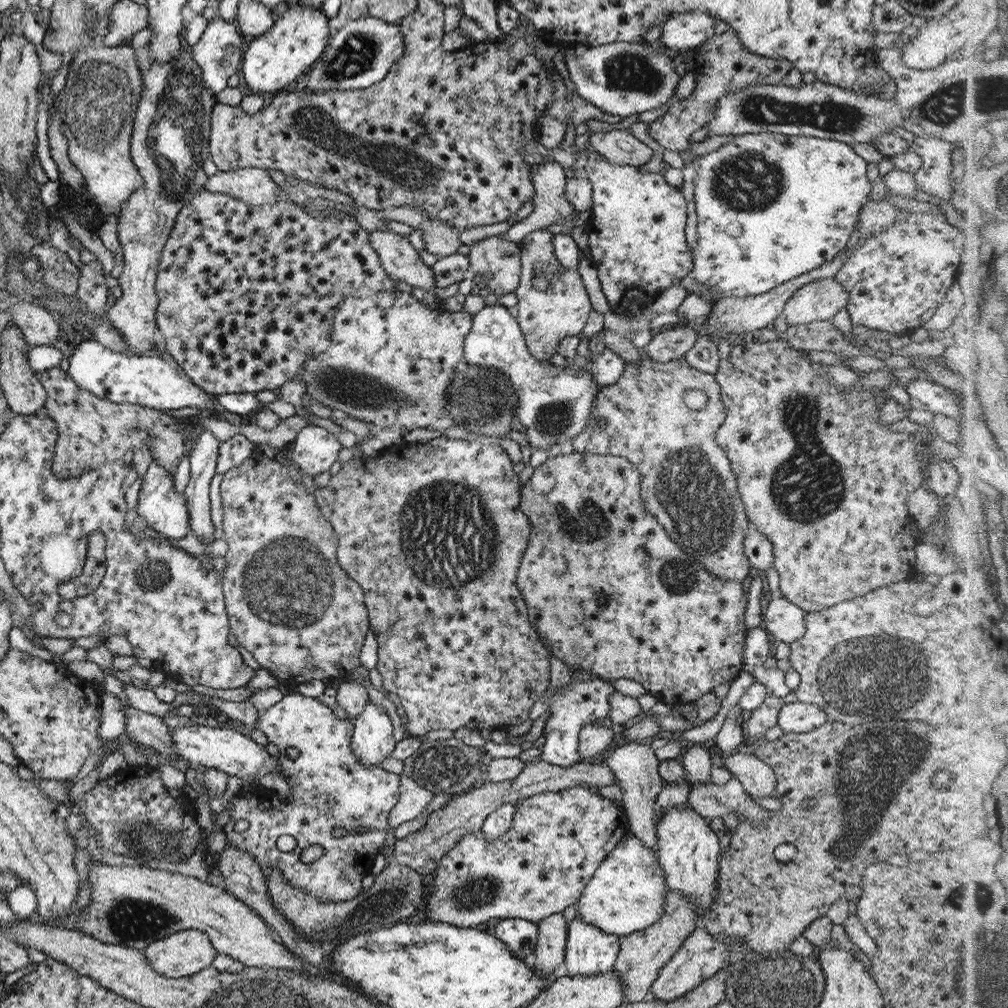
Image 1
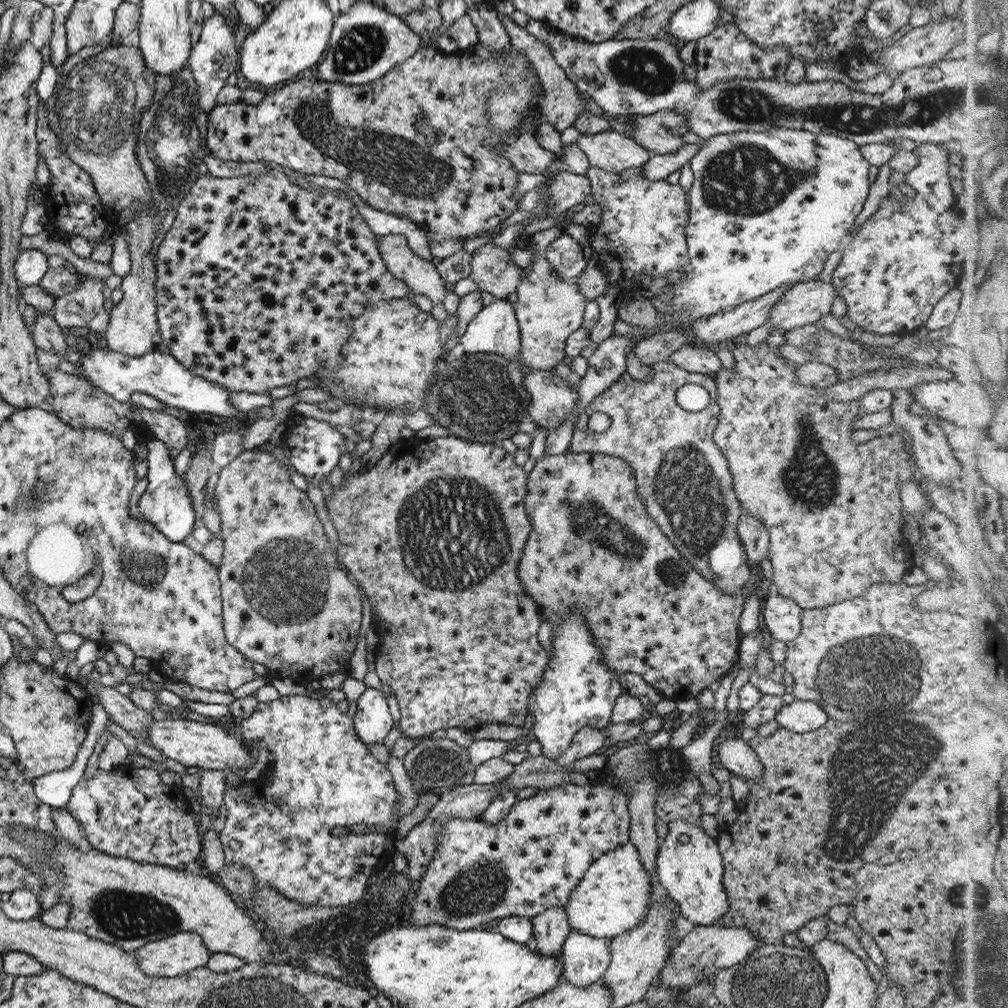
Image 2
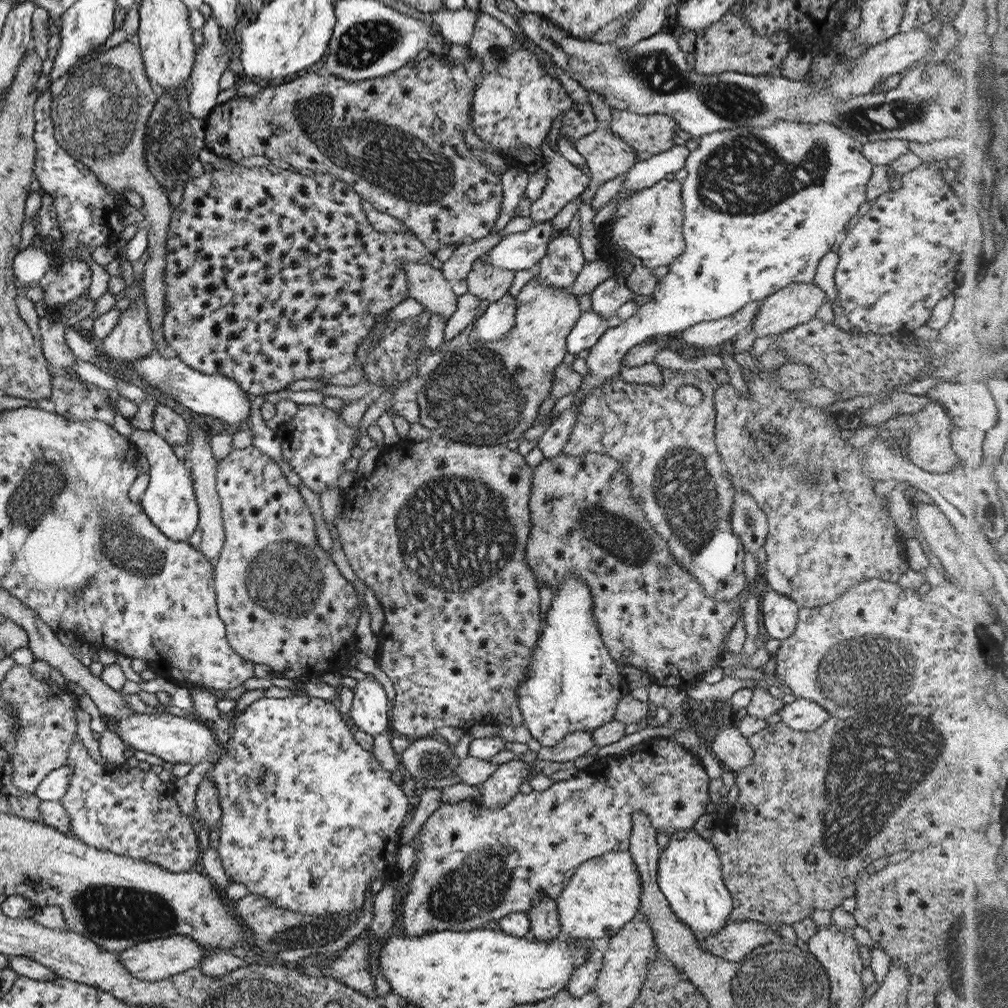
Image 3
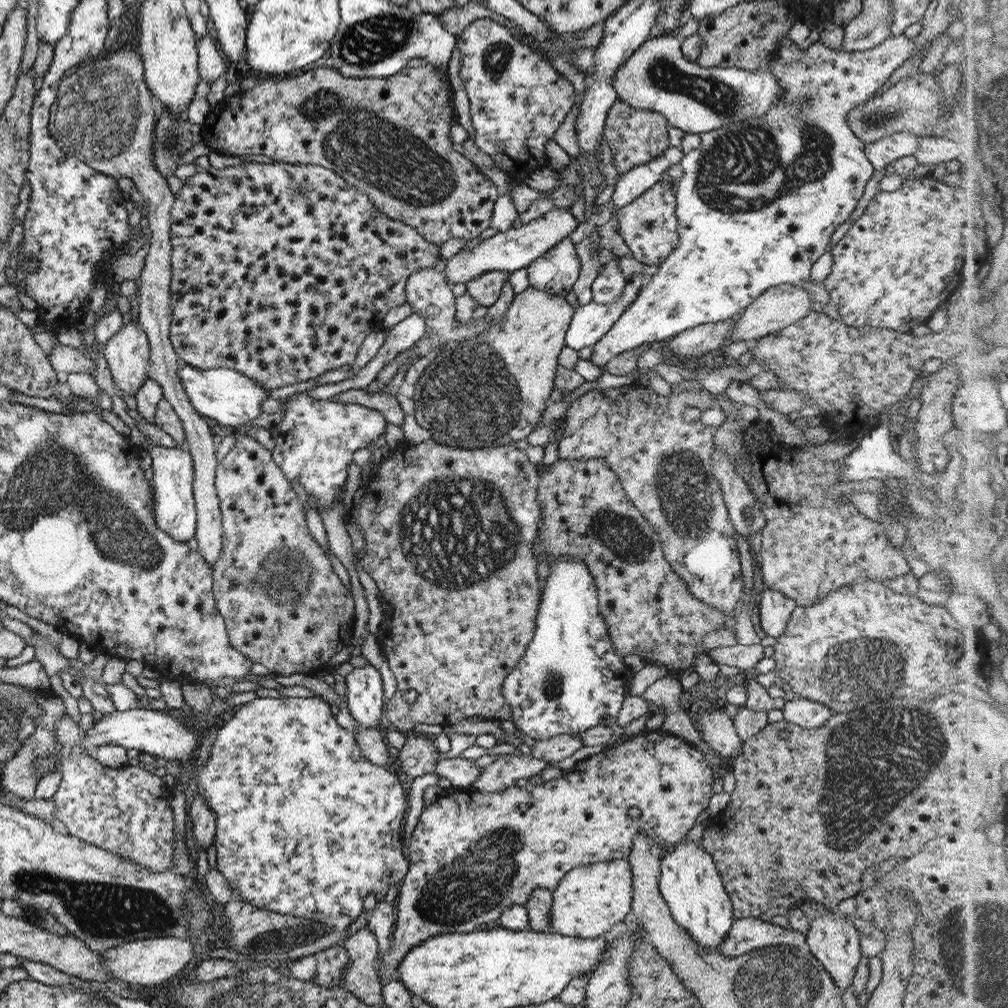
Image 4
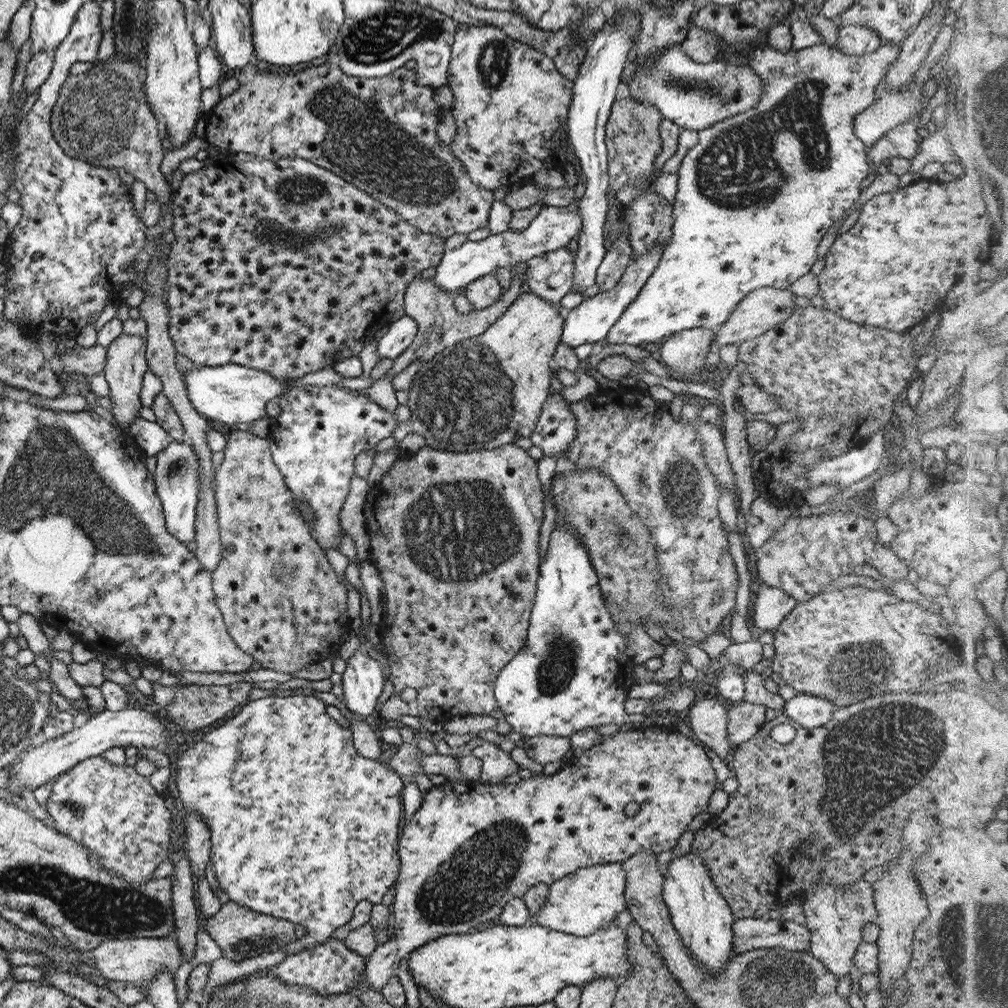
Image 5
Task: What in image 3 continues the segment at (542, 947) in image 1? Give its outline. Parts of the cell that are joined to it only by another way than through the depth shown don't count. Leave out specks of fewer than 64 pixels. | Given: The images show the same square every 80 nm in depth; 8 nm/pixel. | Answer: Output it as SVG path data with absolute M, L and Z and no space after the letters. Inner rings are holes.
M540 896L538 902L528 910L527 916L530 922L529 932L533 938L548 942L561 936L556 901L552 898Z

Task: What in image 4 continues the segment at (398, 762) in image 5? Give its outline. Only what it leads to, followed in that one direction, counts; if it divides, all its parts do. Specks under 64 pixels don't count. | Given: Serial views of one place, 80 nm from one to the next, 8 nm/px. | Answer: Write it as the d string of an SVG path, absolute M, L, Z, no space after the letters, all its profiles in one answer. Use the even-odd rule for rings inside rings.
M415 733L405 736L405 743L397 756L401 770L413 778L433 773L438 750L432 739Z

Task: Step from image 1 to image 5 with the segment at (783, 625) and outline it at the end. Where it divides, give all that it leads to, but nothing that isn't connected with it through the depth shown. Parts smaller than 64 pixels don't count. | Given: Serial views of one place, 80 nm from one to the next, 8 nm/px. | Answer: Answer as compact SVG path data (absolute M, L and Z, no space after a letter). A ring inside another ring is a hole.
M759 587L753 602L753 626L762 631L775 631L781 620L796 606L795 599L779 588Z

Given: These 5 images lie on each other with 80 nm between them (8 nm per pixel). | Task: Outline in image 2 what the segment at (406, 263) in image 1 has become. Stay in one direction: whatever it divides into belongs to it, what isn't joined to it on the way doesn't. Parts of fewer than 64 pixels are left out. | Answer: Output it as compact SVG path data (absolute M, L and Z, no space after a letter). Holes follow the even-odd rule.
M386 234L377 236L377 249L379 255L385 263L386 269L399 280L402 280L408 289L411 289L414 296L423 296L429 298L432 304L439 304L442 302L443 308L447 315L451 315L456 311L460 297L451 291L445 291L444 283L434 266L427 257L416 255L408 247L404 236L400 234Z

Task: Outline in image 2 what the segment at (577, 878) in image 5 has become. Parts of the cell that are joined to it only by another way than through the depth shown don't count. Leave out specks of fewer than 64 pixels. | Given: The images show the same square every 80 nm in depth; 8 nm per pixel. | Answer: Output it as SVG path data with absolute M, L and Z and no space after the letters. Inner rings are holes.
M632 842L602 854L588 866L563 906L570 930L577 929L593 938L611 939L635 928L644 920L654 900L647 873Z

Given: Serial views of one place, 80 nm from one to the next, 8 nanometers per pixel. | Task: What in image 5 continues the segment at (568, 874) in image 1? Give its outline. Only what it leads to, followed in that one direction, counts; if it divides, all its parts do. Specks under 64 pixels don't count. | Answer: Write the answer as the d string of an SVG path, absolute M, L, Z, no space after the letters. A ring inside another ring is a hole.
M656 725L647 728L634 728L631 732L617 732L608 738L599 738L593 746L577 750L575 755L573 753L573 756L567 761L563 761L563 764L555 772L520 779L521 781L506 786L501 783L479 783L477 780L447 780L441 785L433 786L425 795L419 795L423 801L421 801L413 817L402 826L401 835L396 842L400 863L395 884L391 889L394 896L394 903L389 906L391 934L387 942L377 944L370 957L365 959L363 974L368 987L381 991L389 978L396 975L399 961L405 959L412 950L423 946L425 942L448 934L469 933L473 930L473 926L487 922L487 920L495 920L505 903L512 898L522 898L529 886L537 883L549 886L581 867L601 863L621 863L638 850L650 850L651 853L657 855L663 850L673 848L681 833L687 829L687 824L693 820L693 816L705 812L709 796L715 790L716 782L715 773L709 765L709 758L701 747L698 747L690 738L683 736L676 730ZM629 802L636 802L639 805L638 812L631 817L623 813L623 806Z

